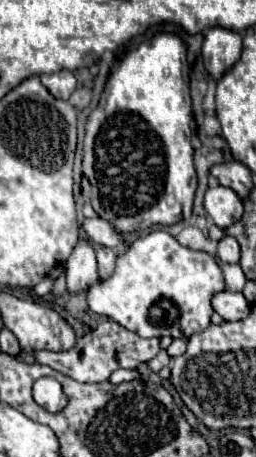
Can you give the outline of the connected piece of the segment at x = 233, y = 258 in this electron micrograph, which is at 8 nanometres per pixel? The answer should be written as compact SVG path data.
M225 235L219 241L217 257L219 257L221 263L239 263L239 243L237 243L237 239Z

